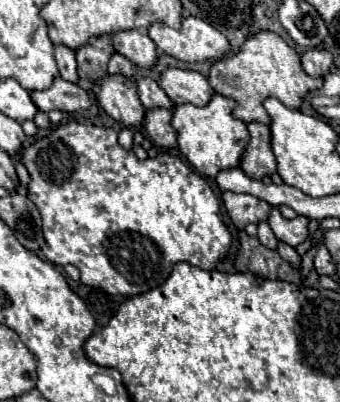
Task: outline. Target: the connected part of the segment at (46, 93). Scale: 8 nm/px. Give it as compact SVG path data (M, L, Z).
M60 77L54 79L52 87L50 89L44 89L44 91L34 91L30 93L32 95L32 101L36 103L36 107L44 113L52 111L52 109L58 109L58 111L68 111L68 113L74 113L74 111L86 111L94 105L96 101L96 95L94 91L90 89L82 89L80 85L74 85L74 83L68 83Z

